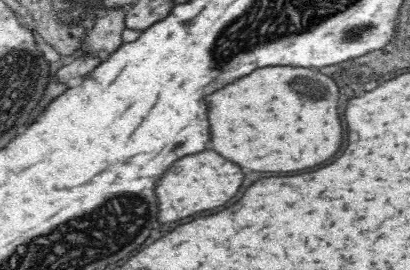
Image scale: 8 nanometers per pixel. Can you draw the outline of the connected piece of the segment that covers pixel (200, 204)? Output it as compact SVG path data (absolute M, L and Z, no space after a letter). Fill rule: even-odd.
M202 152L196 156L184 156L178 164L168 170L156 186L158 204L160 204L160 222L176 222L188 218L196 212L204 212L216 206L226 204L238 194L242 182L242 172L236 164L224 160L218 152Z

